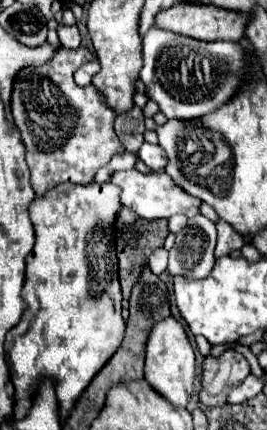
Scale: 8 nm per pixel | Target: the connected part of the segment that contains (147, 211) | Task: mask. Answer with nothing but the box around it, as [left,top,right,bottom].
[110,169,200,219]

